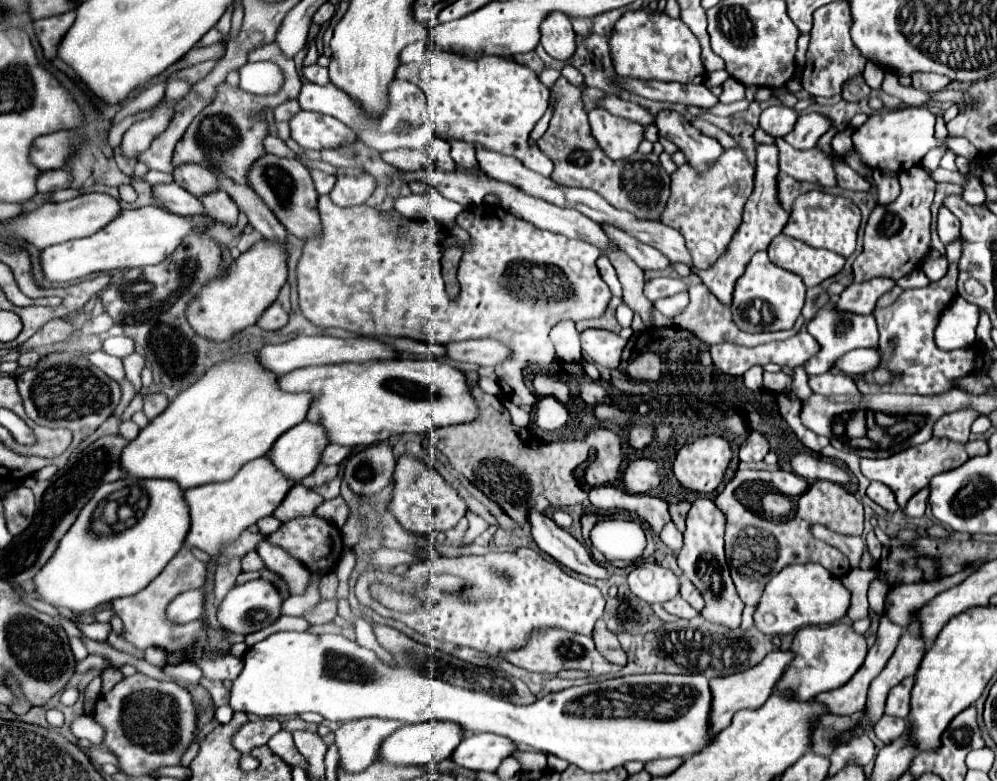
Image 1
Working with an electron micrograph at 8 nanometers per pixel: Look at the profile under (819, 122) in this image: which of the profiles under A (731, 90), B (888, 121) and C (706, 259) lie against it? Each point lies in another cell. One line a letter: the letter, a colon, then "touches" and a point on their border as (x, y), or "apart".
A: apart
B: apart
C: apart

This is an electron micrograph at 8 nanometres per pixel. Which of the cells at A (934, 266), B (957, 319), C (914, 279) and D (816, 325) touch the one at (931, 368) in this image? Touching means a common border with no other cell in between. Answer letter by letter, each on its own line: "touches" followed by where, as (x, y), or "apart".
A: touches (941, 277)
B: touches (936, 328)
C: touches (916, 287)
D: touches (877, 329)

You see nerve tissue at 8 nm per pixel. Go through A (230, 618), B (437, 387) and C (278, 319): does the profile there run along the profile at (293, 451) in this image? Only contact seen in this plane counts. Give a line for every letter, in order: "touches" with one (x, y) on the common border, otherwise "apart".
A: apart
B: touches (321, 426)
C: apart

